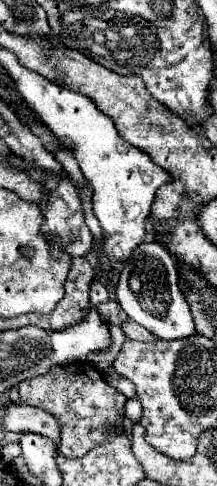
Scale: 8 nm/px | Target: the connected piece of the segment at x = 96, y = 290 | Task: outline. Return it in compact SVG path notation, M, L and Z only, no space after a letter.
M94 277L92 283L90 283L90 305L94 307L94 305L98 305L98 303L104 301L104 299L108 299L108 291L106 291L106 287Z

